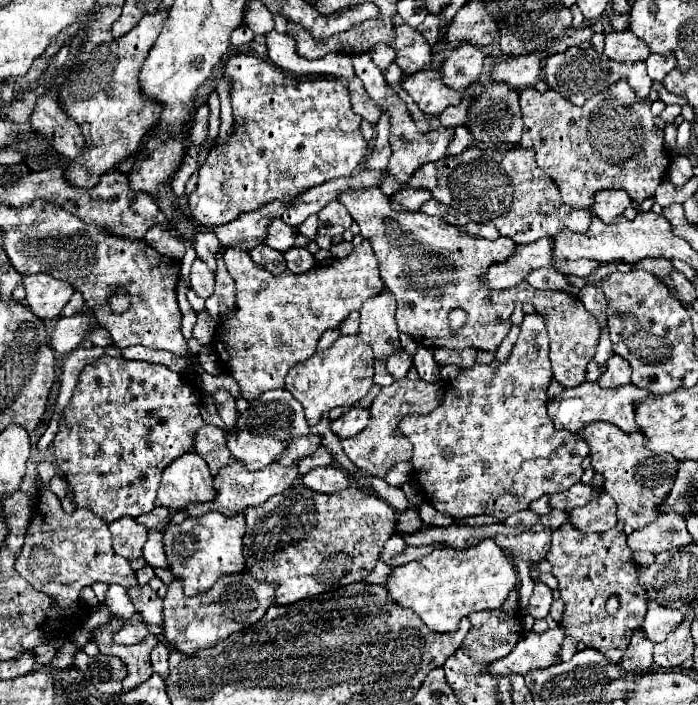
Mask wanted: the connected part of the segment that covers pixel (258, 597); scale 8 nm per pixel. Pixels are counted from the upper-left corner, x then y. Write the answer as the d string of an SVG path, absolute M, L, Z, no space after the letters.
M247 570L221 576L213 584L213 588L197 596L185 596L181 580L173 580L163 600L165 642L187 654L195 654L197 650L211 648L213 644L219 644L233 632L249 628L251 624L261 620L263 614L269 610L269 606L275 602L275 590L277 584L267 584L267 582L261 584Z

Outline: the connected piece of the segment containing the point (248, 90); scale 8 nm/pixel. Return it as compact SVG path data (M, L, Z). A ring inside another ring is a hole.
M237 54L225 66L225 76L231 78L233 130L225 144L211 150L207 162L199 168L199 184L189 196L189 210L197 224L213 228L235 220L243 212L253 212L265 204L279 200L285 206L305 192L339 176L351 176L367 154L367 142L359 132L361 118L351 110L349 90L337 78L305 78L279 72L275 64L253 56Z

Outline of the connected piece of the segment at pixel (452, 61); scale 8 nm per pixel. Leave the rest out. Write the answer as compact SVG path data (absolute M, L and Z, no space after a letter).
M465 42L455 48L443 62L443 80L453 88L467 88L469 84L479 80L485 62L487 56L483 54L483 50L471 42Z

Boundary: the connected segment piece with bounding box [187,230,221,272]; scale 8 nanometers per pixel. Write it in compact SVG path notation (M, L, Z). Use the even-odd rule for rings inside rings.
M197 230L195 236L193 236L191 240L187 240L187 242L191 242L191 244L195 246L197 258L205 260L205 262L211 266L211 270L215 272L215 268L217 268L217 266L215 266L215 254L217 254L217 250L221 248L217 236L215 236L213 232L201 232L201 230Z

